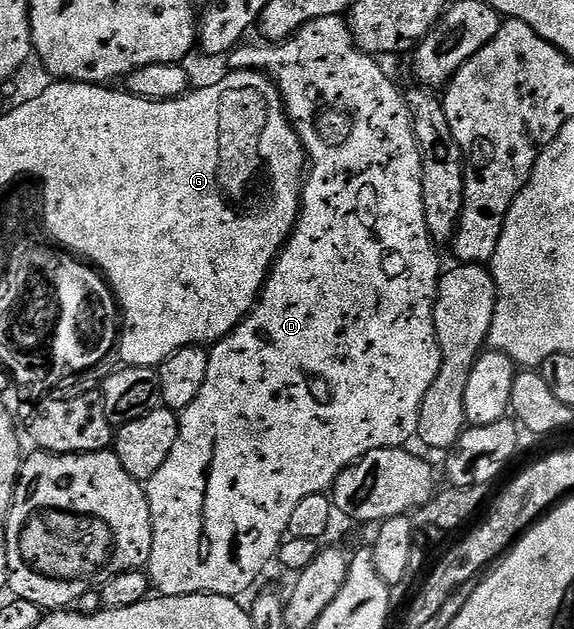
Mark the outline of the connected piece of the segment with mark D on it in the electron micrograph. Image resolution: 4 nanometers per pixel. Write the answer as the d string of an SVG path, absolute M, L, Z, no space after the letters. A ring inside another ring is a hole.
M328 16L327 18L315 18L313 22L307 22L295 35L289 37L288 40L280 42L260 42L261 44L249 44L238 46L228 53L227 61L228 67L233 70L260 70L266 73L274 86L277 88L278 94L281 96L282 102L285 104L285 112L289 116L289 123L297 130L298 136L301 137L301 142L305 146L307 153L307 175L303 180L303 187L301 190L301 208L297 217L297 224L293 227L293 232L289 235L287 241L281 248L281 253L277 255L277 261L273 263L273 268L269 271L269 276L265 280L264 287L261 289L260 296L257 297L257 302L253 308L246 314L245 319L233 327L233 331L226 334L223 339L218 340L216 344L208 349L209 361L207 362L207 378L203 378L203 387L200 388L199 394L195 394L195 402L191 402L191 406L187 406L179 414L177 422L177 437L175 438L175 446L171 446L171 454L167 454L167 460L163 462L163 466L159 466L159 470L155 470L155 474L144 485L145 497L149 503L151 510L151 526L153 527L153 537L151 538L151 558L147 565L147 575L149 583L162 596L190 596L191 594L211 594L212 596L232 596L234 598L241 598L241 595L256 582L261 576L261 571L270 563L274 563L277 551L281 545L281 541L287 536L287 521L290 520L291 514L295 511L295 505L303 502L303 498L307 498L307 494L319 494L320 492L328 493L334 482L337 481L337 476L341 473L348 464L353 464L361 456L365 456L371 450L379 450L380 448L405 448L408 445L408 440L411 441L417 435L417 427L419 426L419 410L423 402L423 394L427 394L427 389L431 387L431 382L435 382L435 374L439 374L439 366L441 365L441 351L439 350L439 342L435 334L435 326L433 325L433 303L437 297L437 282L443 275L443 267L437 261L437 252L439 252L438 245L433 243L429 237L427 230L427 222L423 218L423 182L421 181L421 151L415 142L415 134L413 133L413 123L411 122L411 114L407 110L407 102L405 101L402 89L397 89L395 85L389 81L389 76L380 68L378 61L374 57L367 55L366 52L361 52L357 48L357 43L353 40L353 35L349 32L348 23L340 16ZM319 99L340 100L341 104L347 106L347 110L352 115L352 128L349 132L349 137L346 138L342 144L331 146L323 146L320 140L316 140L315 135L309 128L309 116L312 116L312 110L315 102Z

